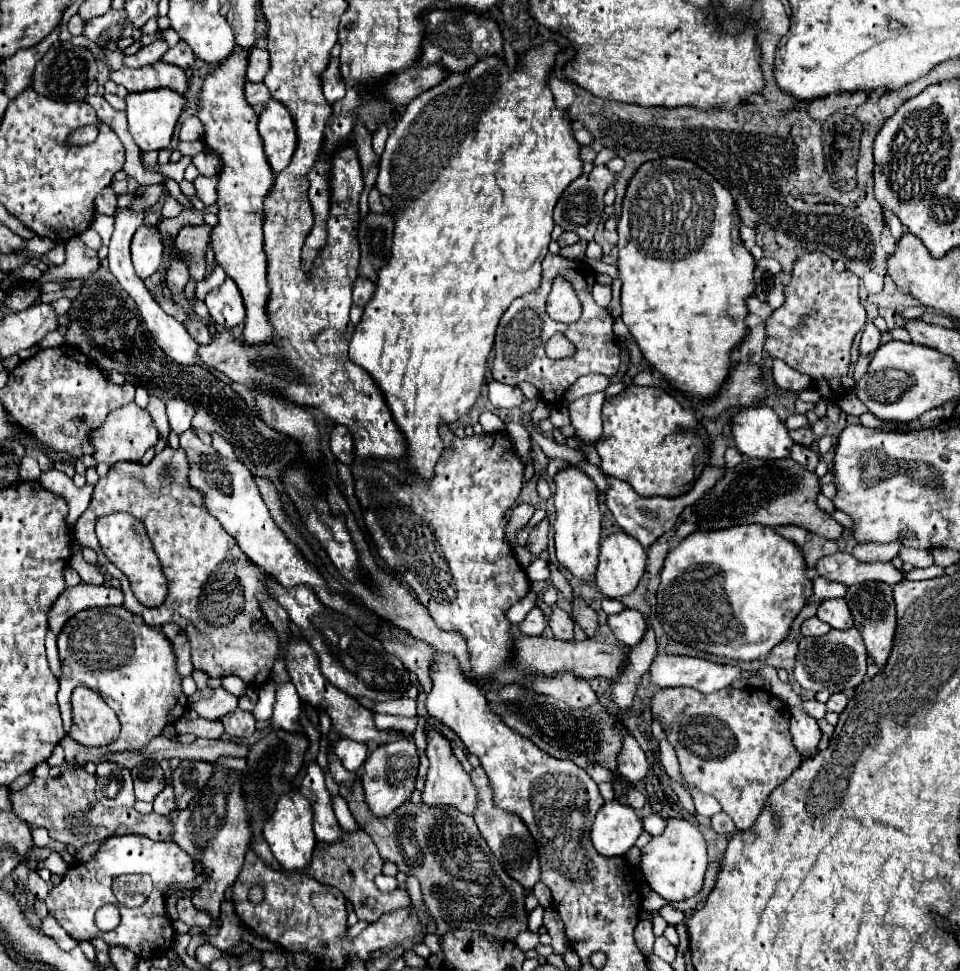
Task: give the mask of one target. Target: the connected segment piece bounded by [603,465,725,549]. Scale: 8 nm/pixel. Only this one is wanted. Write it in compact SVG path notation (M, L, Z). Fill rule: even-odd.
M715 465L705 467L703 473L701 473L701 477L699 477L699 481L695 481L695 487L693 487L689 493L685 493L685 495L681 495L681 497L675 497L675 499L639 497L639 495L631 489L631 485L627 485L625 481L615 481L615 477L605 475L605 481L609 483L609 487L603 491L603 493L605 493L605 505L607 505L607 509L613 513L615 521L619 523L619 527L621 527L627 535L635 537L635 539L647 549L657 537L661 537L665 531L671 531L671 529L675 527L675 521L677 521L677 517L681 515L681 511L683 511L687 505L693 505L693 503L699 499L699 495L703 495L707 489L711 489L711 487L715 485L715 481L719 481L719 477L723 477L723 473L725 473L723 467L715 467Z

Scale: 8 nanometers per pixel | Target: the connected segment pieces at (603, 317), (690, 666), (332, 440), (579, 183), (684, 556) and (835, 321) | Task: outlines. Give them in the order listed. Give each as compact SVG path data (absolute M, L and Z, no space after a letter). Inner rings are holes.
M547 253L545 259L543 259L543 279L541 279L541 287L539 287L537 291L527 293L527 295L519 297L517 301L513 301L511 307L503 313L503 317L501 317L501 321L499 321L497 335L495 335L495 347L493 347L493 349L495 349L493 379L495 379L495 381L501 381L501 383L507 383L507 385L519 385L519 383L527 381L527 383L531 383L531 385L535 385L535 387L539 389L539 393L541 393L541 397L543 397L543 401L545 401L547 405L551 405L551 407L561 407L561 405L565 403L565 393L567 393L567 389L569 389L579 377L589 375L589 373L601 373L601 375L609 375L609 377L615 375L617 369L619 369L619 347L617 347L617 343L615 343L615 339L613 339L613 329L611 329L611 327L613 327L613 317L609 315L607 309L603 309L603 307L599 307L599 305L593 303L593 299L591 299L591 287L593 287L593 283L595 283L595 273L587 267L585 261L571 261L571 259L565 259L565 257L561 257L561 255ZM557 275L565 277L565 279L573 285L573 289L575 289L575 293L577 293L577 297L579 297L579 301L581 301L581 305L583 305L583 315L581 315L581 319L575 321L575 323L569 323L569 325L567 325L567 323L557 323L557 321L553 321L553 319L547 315L547 311L545 311L545 299L547 299L547 295L549 295L549 291L551 291L553 277L557 277ZM555 333L565 333L565 337L575 345L575 355L565 357L565 359L559 359L559 361L553 361L553 359L549 359L549 357L545 355L545 343L547 343L549 337L555 335Z
M657 655L649 669L651 683L657 687L693 687L701 693L713 693L735 679L741 679L741 671L731 665L719 665L697 657L681 655Z
M335 425L335 429L329 435L329 447L331 447L333 455L341 463L345 463L345 465L351 465L353 463L355 449L353 449L353 439L351 439L351 433L349 433L347 427Z
M597 165L593 167L593 171L589 175L581 175L577 177L559 197L555 211L553 211L553 219L559 227L563 227L565 231L575 231L581 239L591 241L593 233L601 221L603 215L603 195L607 191L607 187L613 187L615 181L615 173L611 173L605 165Z
M739 525L739 527L731 527L731 529L721 529L721 531L715 531L715 533L693 533L693 535L685 537L673 551L667 553L663 569L661 569L661 583L659 583L659 589L657 589L655 613L657 613L657 619L663 627L663 631L677 643L689 645L697 651L713 653L713 655L723 657L723 659L753 661L753 659L765 659L777 643L787 639L789 627L791 627L793 619L797 617L797 613L805 607L809 595L811 595L811 579L805 575L805 561L803 561L801 551L797 549L797 545L783 539L773 529L767 529L767 527L761 527L761 525Z
M803 253L793 267L791 281L785 285L785 303L773 311L773 315L765 323L767 339L765 339L765 351L785 361L789 367L797 369L803 375L811 377L811 387L819 393L821 399L827 403L837 403L845 395L845 385L841 383L841 377L847 375L849 361L851 361L851 347L855 335L865 325L865 309L859 303L859 277L851 271L835 271L833 261L825 253Z

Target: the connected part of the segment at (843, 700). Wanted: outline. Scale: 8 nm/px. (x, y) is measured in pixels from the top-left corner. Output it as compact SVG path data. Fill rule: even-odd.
M837 693L837 695L831 695L831 699L827 701L827 711L833 711L833 713L841 713L847 705L847 697L843 693Z

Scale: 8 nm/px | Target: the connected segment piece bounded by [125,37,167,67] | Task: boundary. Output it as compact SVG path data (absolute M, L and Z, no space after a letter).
M159 37L155 43L141 47L135 53L135 61L125 61L127 67L143 67L143 65L151 65L155 61L159 61L163 57L163 53L167 51L167 41L163 37Z

